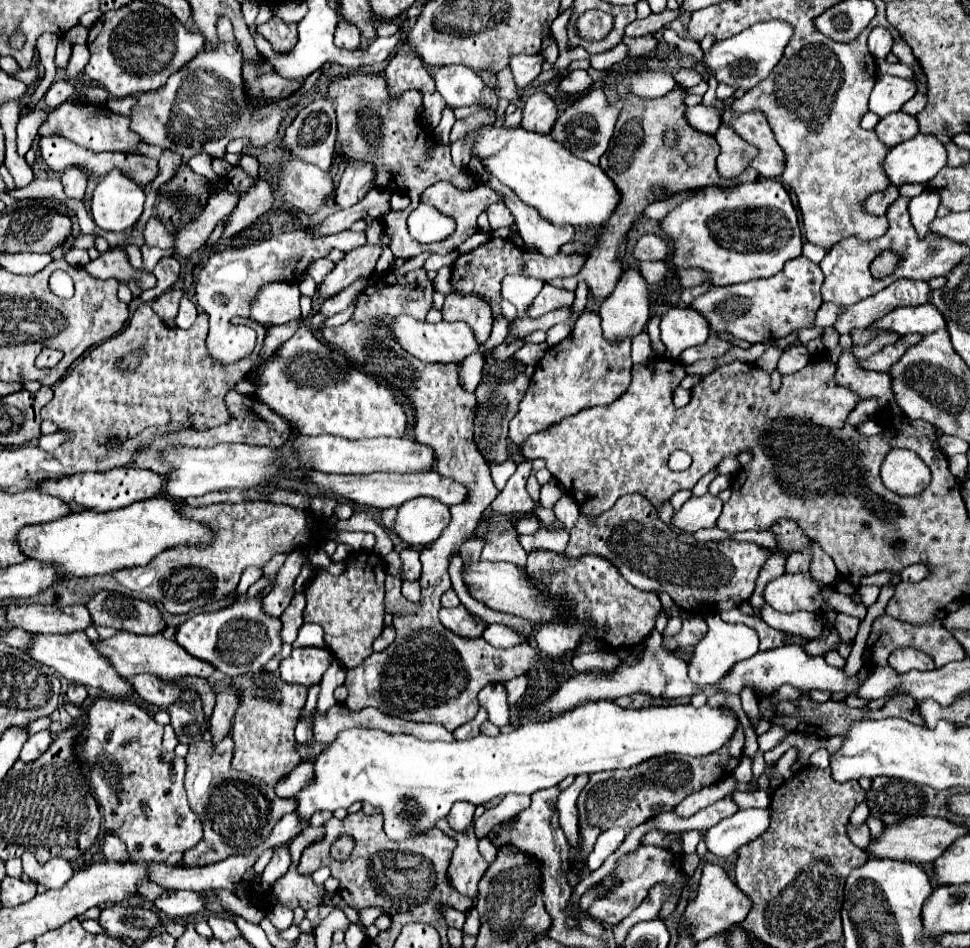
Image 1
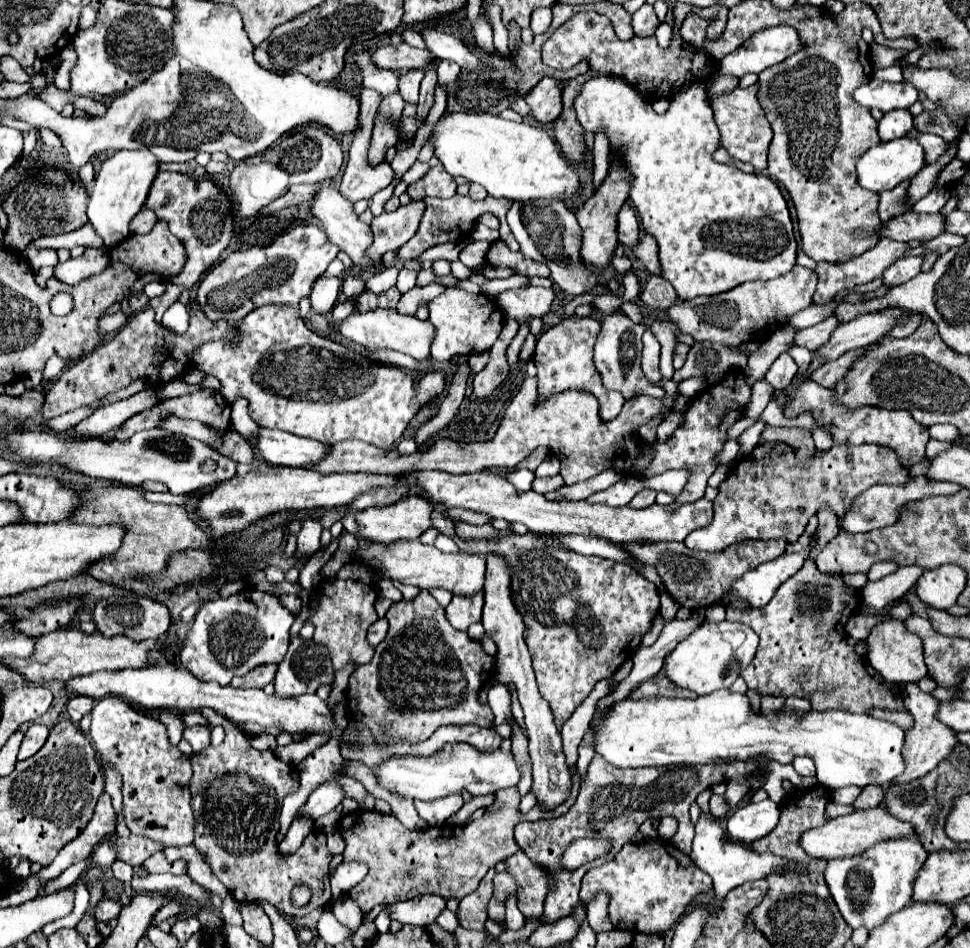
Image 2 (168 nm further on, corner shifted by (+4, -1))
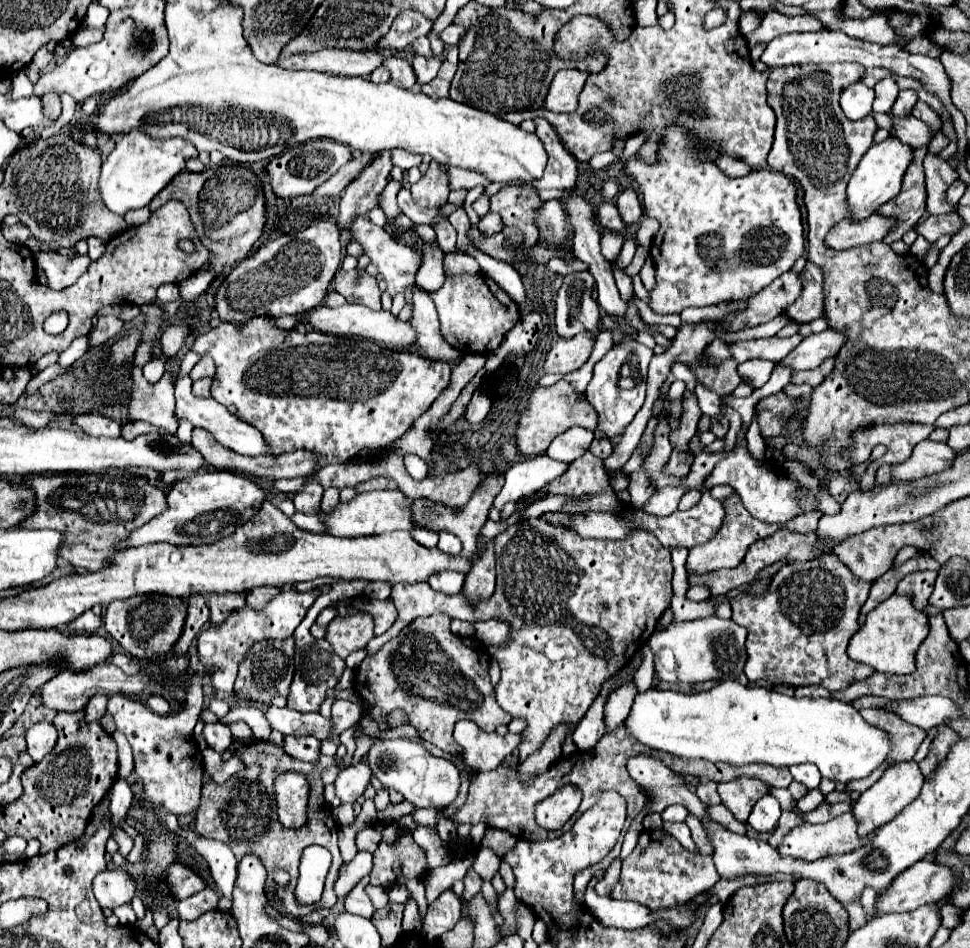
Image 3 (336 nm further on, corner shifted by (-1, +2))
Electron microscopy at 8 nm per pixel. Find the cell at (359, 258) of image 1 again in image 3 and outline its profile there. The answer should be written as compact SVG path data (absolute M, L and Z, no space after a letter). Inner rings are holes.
M437 162L429 164L429 170L423 174L423 178L411 186L411 192L413 200L423 208L439 208L447 202L449 182L445 182L445 174L441 174Z

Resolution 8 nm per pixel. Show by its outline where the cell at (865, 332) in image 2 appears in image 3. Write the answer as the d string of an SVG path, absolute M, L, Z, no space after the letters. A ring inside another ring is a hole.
M827 328L819 334L811 334L807 336L801 346L797 346L797 350L793 350L793 354L789 354L789 358L785 358L785 366L797 370L811 370L817 368L823 360L837 356L839 350L845 346L847 342L847 334L837 330L837 328Z

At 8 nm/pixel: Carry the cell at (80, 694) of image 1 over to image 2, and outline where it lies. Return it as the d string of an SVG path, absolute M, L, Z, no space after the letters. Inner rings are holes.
M72 697L66 703L66 711L70 713L70 719L74 723L80 723L80 719L92 711L92 705L94 705L94 699L90 697Z

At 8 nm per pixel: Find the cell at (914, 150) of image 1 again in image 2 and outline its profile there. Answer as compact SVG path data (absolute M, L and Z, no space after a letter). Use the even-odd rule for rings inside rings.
M910 137L904 139L892 139L886 143L878 143L872 149L868 149L856 163L858 183L874 193L882 193L888 189L894 189L904 179L912 179L920 169L924 167L924 149Z

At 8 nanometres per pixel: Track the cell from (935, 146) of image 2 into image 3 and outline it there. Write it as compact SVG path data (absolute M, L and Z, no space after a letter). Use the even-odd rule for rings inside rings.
M893 118L895 130L891 132L891 136L901 138L901 142L913 146L913 148L927 148L933 140L933 132L929 130L929 126L917 118Z

